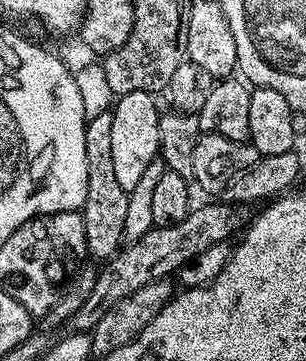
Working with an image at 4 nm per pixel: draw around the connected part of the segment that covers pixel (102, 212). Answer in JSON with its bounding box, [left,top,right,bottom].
[82,110,128,260]

